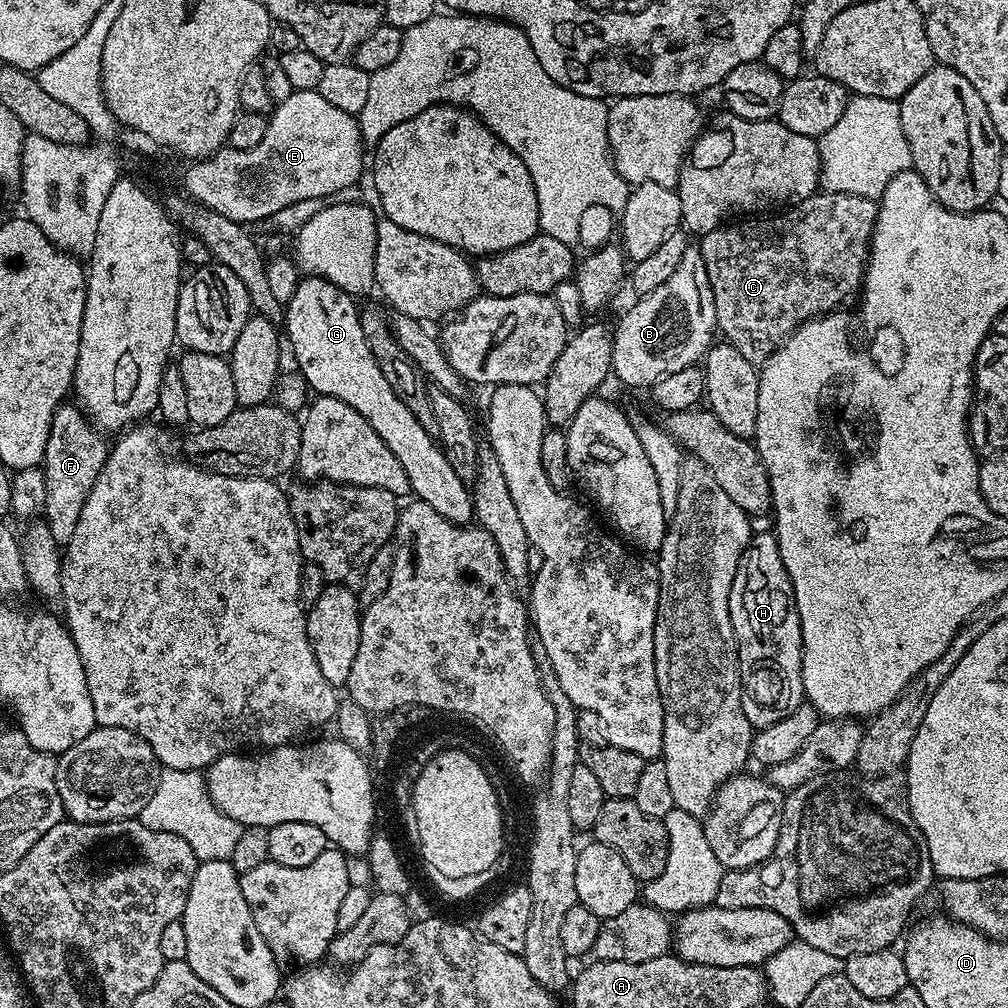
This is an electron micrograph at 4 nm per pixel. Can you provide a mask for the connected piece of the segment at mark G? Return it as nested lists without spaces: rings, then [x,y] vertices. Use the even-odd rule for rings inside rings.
[[[305,275],[285,307],[282,332],[287,347],[288,344],[292,347],[295,367],[309,389],[321,396],[346,402],[346,406],[358,410],[358,414],[374,426],[378,438],[386,442],[390,454],[402,462],[411,495],[438,510],[442,518],[455,524],[471,525],[474,513],[469,485],[458,478],[437,437],[422,430],[418,418],[414,418],[398,394],[390,390],[390,382],[386,382],[382,370],[378,370],[378,362],[374,362],[374,354],[370,354],[370,346],[362,334],[357,301],[329,280]]]

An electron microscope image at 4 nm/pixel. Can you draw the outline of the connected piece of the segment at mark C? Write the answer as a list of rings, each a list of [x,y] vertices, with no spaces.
[[[827,190],[817,191],[815,196],[806,198],[802,202],[791,205],[783,214],[776,214],[773,220],[760,220],[764,218],[744,218],[741,224],[728,222],[705,236],[699,237],[698,247],[702,258],[706,262],[706,274],[710,274],[710,290],[714,290],[714,310],[716,311],[716,327],[719,335],[727,343],[734,345],[751,364],[759,365],[768,359],[781,344],[787,340],[791,332],[796,331],[805,320],[811,320],[813,316],[827,314],[839,309],[848,299],[859,293],[864,282],[864,270],[870,255],[870,241],[872,231],[876,225],[877,201],[870,198],[862,198],[858,194],[838,194]]]

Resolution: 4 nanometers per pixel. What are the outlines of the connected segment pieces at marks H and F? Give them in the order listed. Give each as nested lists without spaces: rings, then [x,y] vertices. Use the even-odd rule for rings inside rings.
[[[775,531],[756,532],[746,546],[742,558],[738,558],[738,570],[734,574],[734,586],[730,586],[730,622],[734,622],[734,638],[739,646],[738,658],[740,659],[740,685],[742,686],[742,710],[746,710],[746,718],[752,723],[753,729],[759,730],[770,726],[774,722],[782,722],[786,714],[790,714],[800,704],[805,703],[803,688],[803,658],[802,658],[802,626],[796,609],[796,599],[790,578],[786,574],[786,566],[782,562],[782,554],[778,550]]]
[[[65,402],[56,409],[42,461],[46,482],[42,522],[58,545],[67,546],[70,538],[74,538],[78,518],[82,518],[82,506],[86,506],[86,498],[90,498],[90,490],[94,490],[94,482],[98,482],[98,474],[104,468],[110,444],[103,439],[107,440],[75,403]]]

